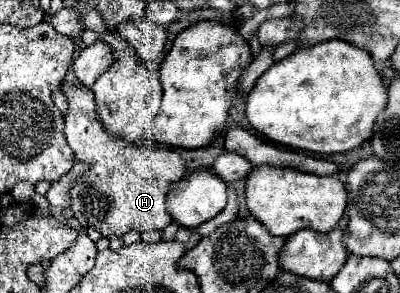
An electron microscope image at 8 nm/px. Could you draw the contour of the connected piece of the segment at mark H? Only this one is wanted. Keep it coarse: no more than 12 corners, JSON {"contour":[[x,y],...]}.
{"contour":[[62,84],[70,188],[106,238],[166,228],[172,148],[106,132],[92,90]]}

